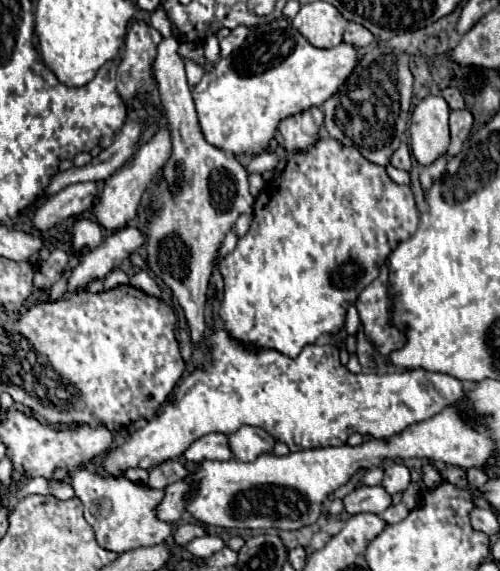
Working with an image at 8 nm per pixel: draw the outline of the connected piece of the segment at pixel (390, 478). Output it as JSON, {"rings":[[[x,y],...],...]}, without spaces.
{"rings":[[[391,462],[385,466],[385,478],[383,478],[383,488],[389,494],[397,494],[397,492],[405,492],[409,486],[409,470],[403,464]]]}

